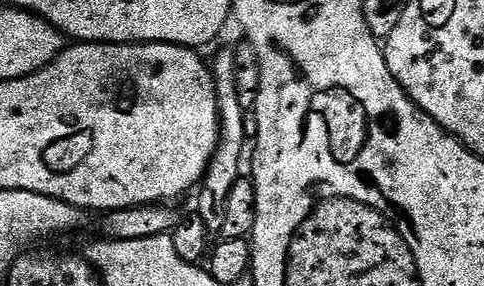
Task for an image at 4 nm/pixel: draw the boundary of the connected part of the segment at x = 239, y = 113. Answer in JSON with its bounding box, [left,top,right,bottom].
[196,47,248,233]

